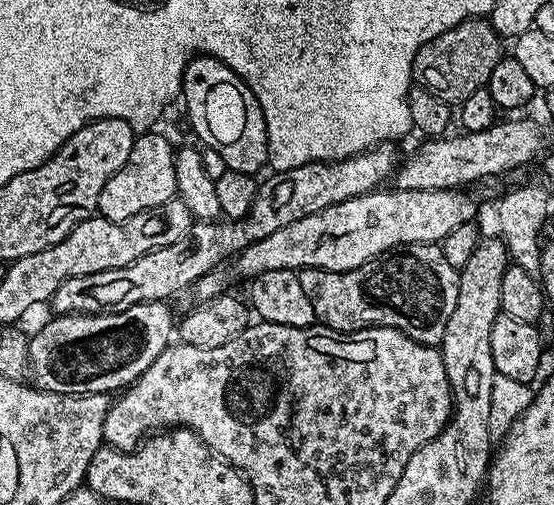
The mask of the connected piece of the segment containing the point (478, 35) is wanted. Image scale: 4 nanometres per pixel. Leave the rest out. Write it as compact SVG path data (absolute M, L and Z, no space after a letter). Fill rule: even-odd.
M473 18L438 34L418 54L412 63L413 81L421 88L428 88L436 96L449 102L459 102L470 98L474 90L485 87L494 66L505 55L502 37L484 18Z

